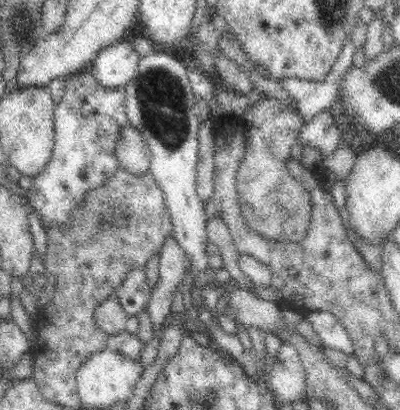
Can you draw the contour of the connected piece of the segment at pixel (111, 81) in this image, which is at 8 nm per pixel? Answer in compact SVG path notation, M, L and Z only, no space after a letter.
M129 38L102 49L89 68L102 86L119 88L136 77L140 59L134 41Z

